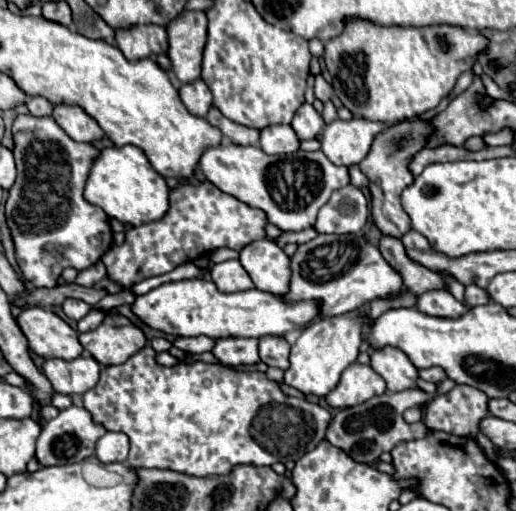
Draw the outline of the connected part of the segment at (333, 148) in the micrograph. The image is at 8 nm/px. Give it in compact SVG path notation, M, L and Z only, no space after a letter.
M352 118L348 122L334 120L320 136L322 152L336 166L352 166L366 158L374 136L384 130L386 124L364 118Z

